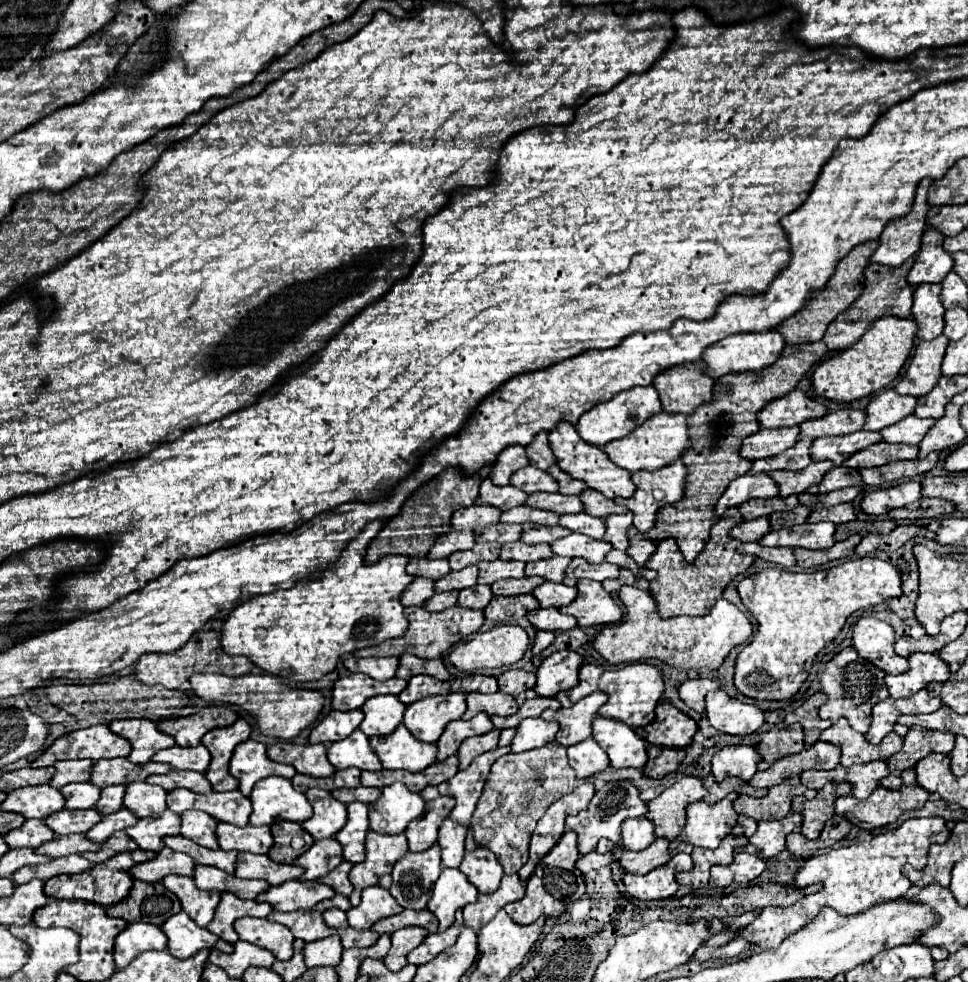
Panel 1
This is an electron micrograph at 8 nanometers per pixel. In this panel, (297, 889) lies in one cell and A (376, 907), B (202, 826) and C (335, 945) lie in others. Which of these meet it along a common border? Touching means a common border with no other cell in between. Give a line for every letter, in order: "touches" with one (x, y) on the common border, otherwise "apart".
A: apart
B: apart
C: apart

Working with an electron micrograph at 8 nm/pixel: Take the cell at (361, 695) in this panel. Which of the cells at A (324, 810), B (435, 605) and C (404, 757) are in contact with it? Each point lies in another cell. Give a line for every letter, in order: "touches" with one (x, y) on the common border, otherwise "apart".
A: apart
B: apart
C: apart

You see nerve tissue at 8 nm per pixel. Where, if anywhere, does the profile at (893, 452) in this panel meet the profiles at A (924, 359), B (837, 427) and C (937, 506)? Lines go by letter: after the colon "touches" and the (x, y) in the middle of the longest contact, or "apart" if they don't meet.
A: apart
B: apart
C: apart

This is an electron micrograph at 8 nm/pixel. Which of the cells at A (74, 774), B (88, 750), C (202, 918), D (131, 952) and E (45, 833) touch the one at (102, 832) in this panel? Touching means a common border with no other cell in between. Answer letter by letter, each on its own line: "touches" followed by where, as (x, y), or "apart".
A: apart
B: apart
C: apart
D: apart
E: apart

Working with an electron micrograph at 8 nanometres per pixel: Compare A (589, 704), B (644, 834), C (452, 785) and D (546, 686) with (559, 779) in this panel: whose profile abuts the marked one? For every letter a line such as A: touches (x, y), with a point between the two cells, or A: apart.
A: touches (560, 744)
B: apart
C: touches (481, 794)
D: apart

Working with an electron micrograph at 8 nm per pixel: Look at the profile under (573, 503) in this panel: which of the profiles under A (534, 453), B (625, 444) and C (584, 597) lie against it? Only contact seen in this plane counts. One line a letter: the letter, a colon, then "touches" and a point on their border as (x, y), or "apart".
A: apart
B: apart
C: apart

